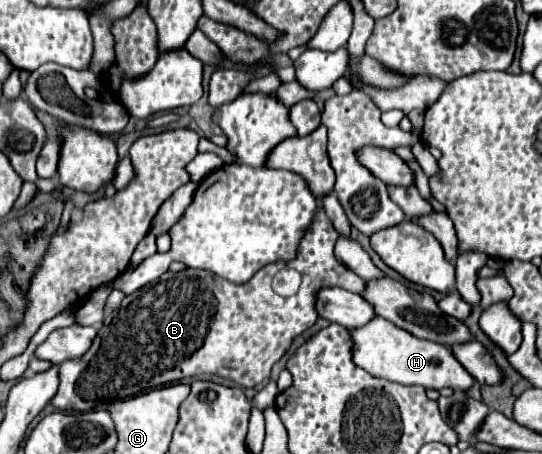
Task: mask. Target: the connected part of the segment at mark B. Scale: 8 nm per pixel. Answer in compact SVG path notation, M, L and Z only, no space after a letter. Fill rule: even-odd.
M319 206L301 238L295 260L267 264L245 284L233 286L229 280L199 268L165 272L125 296L121 306L105 316L107 324L99 328L85 356L65 360L59 366L61 384L51 400L53 406L67 412L101 410L111 400L129 398L147 388L151 390L201 374L231 378L241 388L255 388L269 378L271 366L287 352L293 338L315 324L315 294L321 288L339 286L349 292L361 292L365 286L355 272L335 258L333 246L337 238L337 230ZM283 266L295 268L303 276L299 292L289 298L271 290L271 278Z

